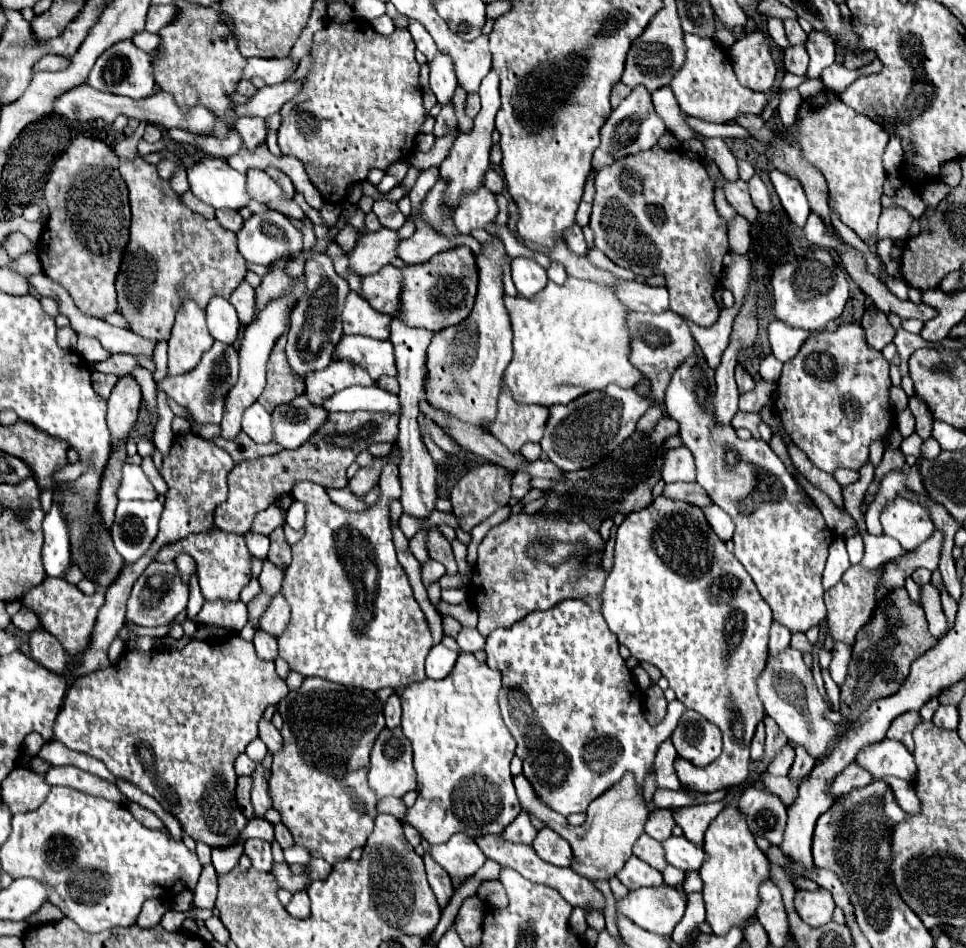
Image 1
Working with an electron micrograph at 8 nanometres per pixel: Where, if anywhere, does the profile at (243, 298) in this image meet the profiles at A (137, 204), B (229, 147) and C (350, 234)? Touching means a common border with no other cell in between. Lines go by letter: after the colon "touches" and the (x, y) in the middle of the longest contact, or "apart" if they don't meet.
A: touches (234, 288)
B: apart
C: apart

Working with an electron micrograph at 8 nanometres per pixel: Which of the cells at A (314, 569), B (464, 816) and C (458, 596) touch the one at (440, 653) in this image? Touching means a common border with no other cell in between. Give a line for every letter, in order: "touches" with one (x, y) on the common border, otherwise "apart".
A: touches (424, 661)
B: touches (448, 674)
C: apart

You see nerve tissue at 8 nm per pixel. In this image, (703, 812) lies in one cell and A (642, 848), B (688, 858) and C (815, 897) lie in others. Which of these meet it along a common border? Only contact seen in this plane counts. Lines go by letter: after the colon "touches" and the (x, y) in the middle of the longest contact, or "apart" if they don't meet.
A: apart
B: touches (690, 841)
C: apart

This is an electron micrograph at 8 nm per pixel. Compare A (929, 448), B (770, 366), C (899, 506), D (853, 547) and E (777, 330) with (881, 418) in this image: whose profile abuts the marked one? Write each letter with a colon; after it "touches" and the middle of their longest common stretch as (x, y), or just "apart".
A: apart
B: touches (780, 373)
C: apart
D: apart
E: touches (802, 345)

